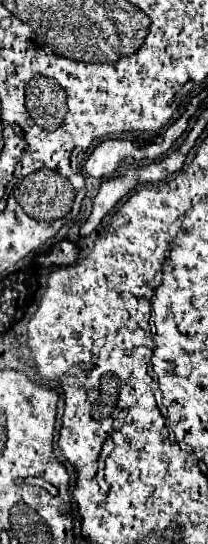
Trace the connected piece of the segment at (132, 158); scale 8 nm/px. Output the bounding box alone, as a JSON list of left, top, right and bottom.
[85,114,189,178]

